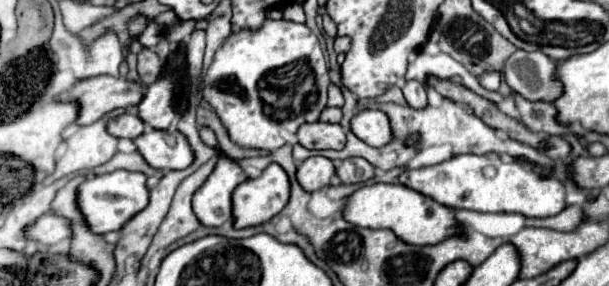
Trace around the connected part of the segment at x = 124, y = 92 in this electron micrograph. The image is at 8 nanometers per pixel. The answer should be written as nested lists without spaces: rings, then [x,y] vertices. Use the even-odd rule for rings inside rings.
[[[101,75],[79,81],[71,89],[55,95],[53,99],[59,103],[79,103],[79,119],[75,119],[75,123],[91,125],[107,111],[137,105],[141,97],[141,83],[131,83],[125,77],[115,79],[109,75]]]

